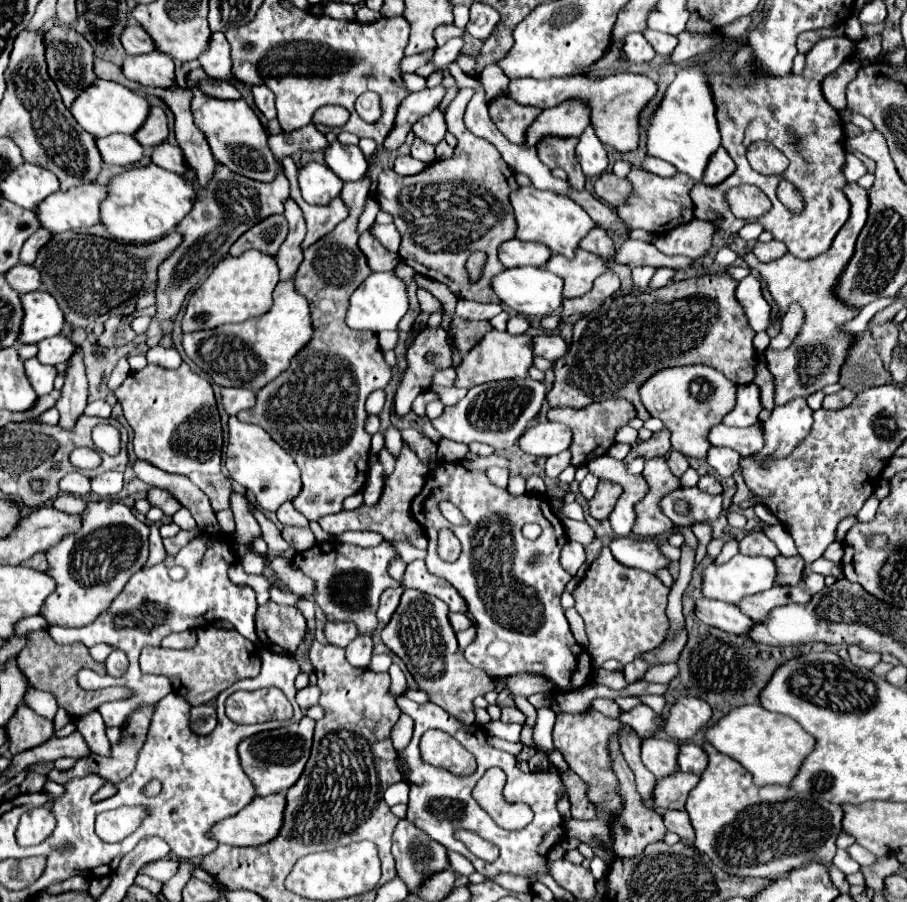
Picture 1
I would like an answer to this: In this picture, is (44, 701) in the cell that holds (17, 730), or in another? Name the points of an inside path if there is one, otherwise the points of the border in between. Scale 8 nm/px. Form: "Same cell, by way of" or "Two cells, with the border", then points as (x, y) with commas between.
Two cells, with the border (22, 702), (26, 704), (26, 706), (28, 706), (30, 710), (36, 712), (38, 716), (42, 716), (42, 718), (47, 718), (48, 720), (53, 721)

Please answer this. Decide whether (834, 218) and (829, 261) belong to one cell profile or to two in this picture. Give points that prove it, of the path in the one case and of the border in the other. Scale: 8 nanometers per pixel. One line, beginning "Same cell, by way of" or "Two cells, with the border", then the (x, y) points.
Two cells, with the border (810, 259), (824, 254), (824, 252), (831, 248), (836, 234), (847, 223), (851, 208)

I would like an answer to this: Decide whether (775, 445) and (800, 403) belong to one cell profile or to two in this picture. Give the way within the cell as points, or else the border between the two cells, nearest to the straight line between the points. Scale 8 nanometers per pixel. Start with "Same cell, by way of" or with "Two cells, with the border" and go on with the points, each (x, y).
Same cell, by way of (779, 434), (793, 412)

